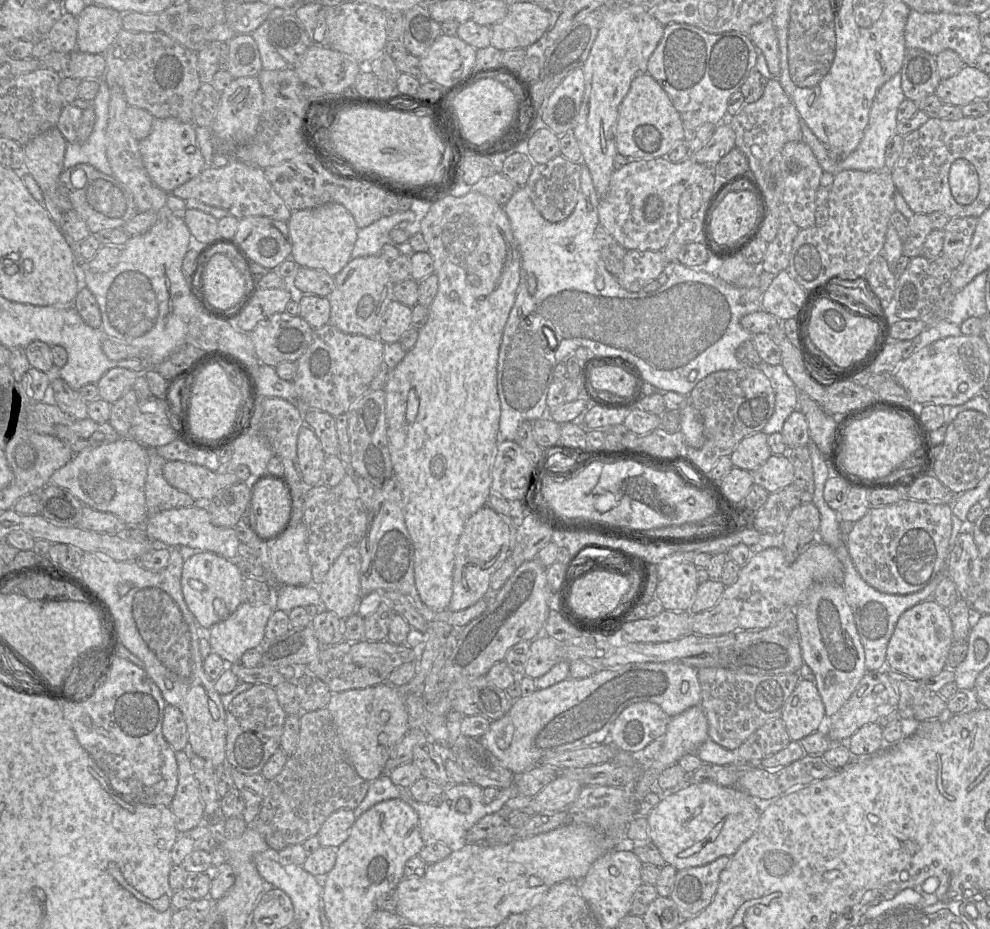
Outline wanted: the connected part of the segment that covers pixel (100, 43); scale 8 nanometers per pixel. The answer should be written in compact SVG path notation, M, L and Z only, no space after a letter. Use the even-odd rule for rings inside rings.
M88 3L77 16L77 51L103 54L123 29L122 13Z

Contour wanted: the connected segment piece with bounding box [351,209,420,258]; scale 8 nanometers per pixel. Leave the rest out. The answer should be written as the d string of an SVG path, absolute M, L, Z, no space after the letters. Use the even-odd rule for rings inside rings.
M409 209L406 211L397 211L390 216L382 216L372 224L360 228L351 258L379 254L384 244L391 243L389 239L390 230L402 221L413 222L415 220L420 220L420 217Z

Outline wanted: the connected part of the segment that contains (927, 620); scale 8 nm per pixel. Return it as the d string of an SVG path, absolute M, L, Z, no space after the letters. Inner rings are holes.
M927 599L906 610L899 617L888 642L886 667L913 680L930 678L945 668L953 644L952 622L947 609L933 599Z

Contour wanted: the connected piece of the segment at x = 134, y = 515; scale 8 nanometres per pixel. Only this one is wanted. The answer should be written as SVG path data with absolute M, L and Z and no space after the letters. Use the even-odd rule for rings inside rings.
M132 437L74 454L63 467L56 470L49 484L67 489L84 505L112 513L127 526L143 526L148 515L145 482L148 469L148 450Z

